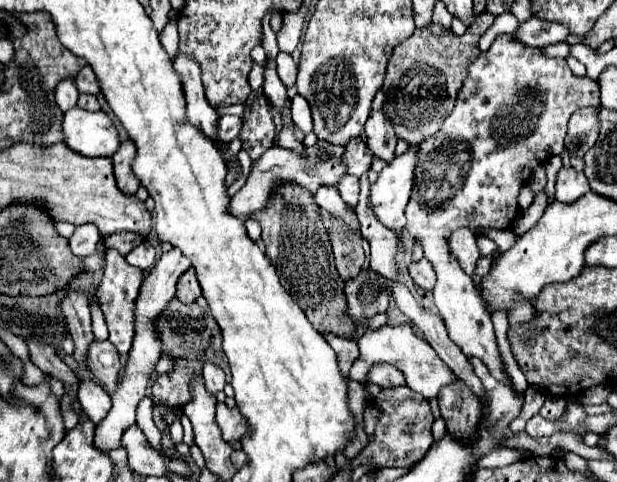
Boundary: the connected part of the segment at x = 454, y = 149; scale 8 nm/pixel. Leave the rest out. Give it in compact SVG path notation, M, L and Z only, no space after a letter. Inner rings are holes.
M500 34L488 52L480 54L470 66L468 76L462 82L462 88L456 98L454 110L444 120L442 128L420 144L418 150L418 166L414 170L414 188L410 194L410 202L406 206L406 230L420 242L424 248L424 258L430 260L434 272L438 276L434 288L436 308L446 324L450 340L468 356L480 358L490 374L504 382L506 366L500 358L500 350L494 336L494 326L490 320L490 312L484 308L482 296L478 294L472 278L462 272L458 260L450 254L448 238L456 228L468 228L478 236L484 236L482 230L506 230L518 216L518 192L530 180L534 168L546 162L550 156L556 156L564 148L566 126L570 114L582 106L598 106L598 82L590 78L578 78L568 68L566 58L546 58L538 48L530 50L530 46L522 46L514 42L508 34Z

